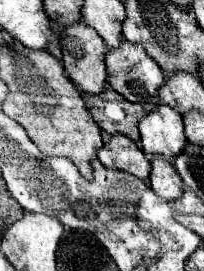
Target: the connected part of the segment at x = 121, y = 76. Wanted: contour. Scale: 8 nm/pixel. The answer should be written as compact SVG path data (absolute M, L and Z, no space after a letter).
M124 40L118 50L108 50L106 70L108 70L110 88L122 94L126 100L138 102L146 110L154 110L158 104L162 104L162 100L158 98L158 88L164 84L164 74L158 68L158 64L138 44L130 44Z

